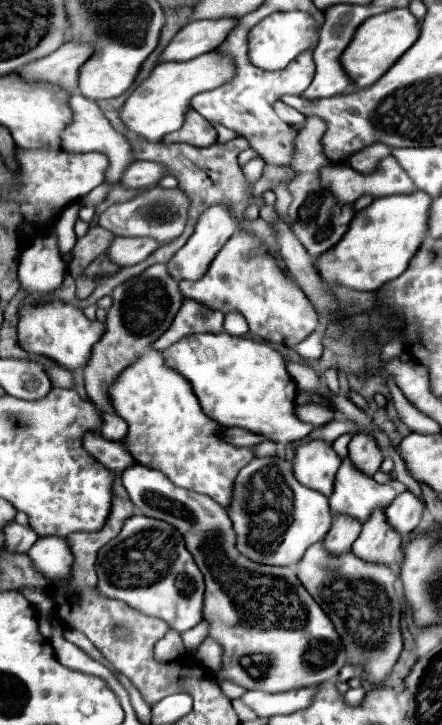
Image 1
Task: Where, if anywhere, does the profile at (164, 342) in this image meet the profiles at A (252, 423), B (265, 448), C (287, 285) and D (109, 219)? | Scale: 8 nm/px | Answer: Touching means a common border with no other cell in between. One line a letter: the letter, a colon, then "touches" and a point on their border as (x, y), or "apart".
A: touches (192, 334)
B: apart
C: touches (204, 303)
D: apart

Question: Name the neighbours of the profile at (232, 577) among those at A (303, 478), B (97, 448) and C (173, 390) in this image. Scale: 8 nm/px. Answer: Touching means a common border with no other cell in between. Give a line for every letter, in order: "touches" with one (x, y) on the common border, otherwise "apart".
A: apart
B: touches (127, 467)
C: touches (178, 485)

